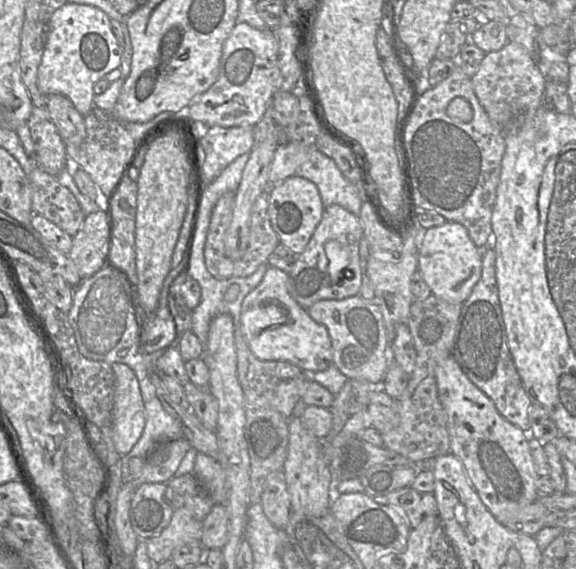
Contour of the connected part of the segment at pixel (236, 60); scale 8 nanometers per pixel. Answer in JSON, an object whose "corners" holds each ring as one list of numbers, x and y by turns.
{"corners":[[236,24,224,42,216,82,188,107,187,115,193,122,202,122,208,127,254,127,264,116,273,95,280,90,282,76,279,68,279,42,272,29,258,30,249,24]]}

